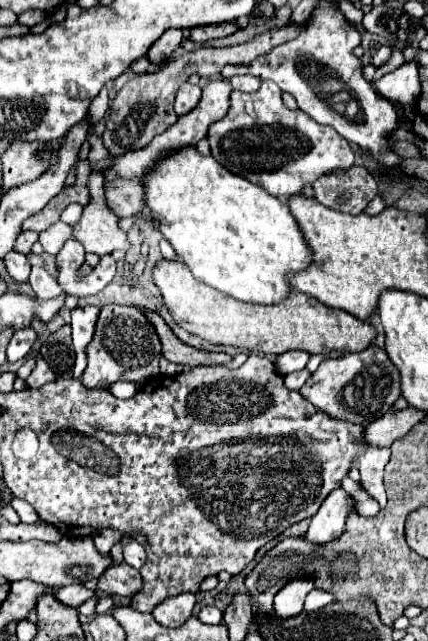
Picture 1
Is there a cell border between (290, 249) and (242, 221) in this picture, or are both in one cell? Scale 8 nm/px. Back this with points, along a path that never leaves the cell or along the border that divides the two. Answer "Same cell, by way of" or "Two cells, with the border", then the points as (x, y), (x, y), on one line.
Same cell, by way of (266, 230)

